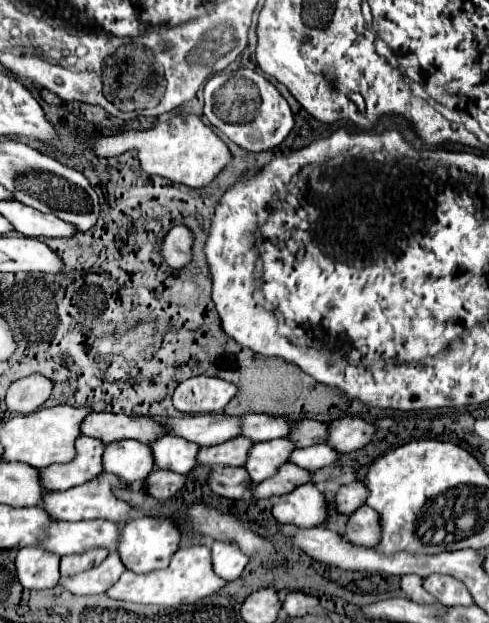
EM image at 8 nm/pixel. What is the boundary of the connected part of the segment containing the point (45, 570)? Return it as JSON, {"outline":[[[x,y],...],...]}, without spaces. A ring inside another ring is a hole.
{"outline":[[[36,546],[20,548],[16,556],[16,576],[26,590],[44,590],[54,588],[60,580],[58,556],[40,552]]]}

